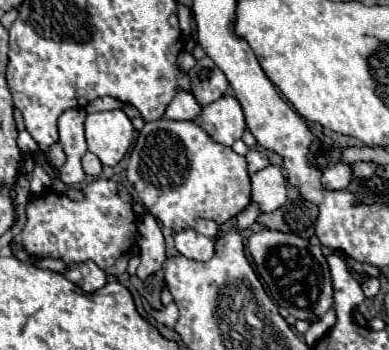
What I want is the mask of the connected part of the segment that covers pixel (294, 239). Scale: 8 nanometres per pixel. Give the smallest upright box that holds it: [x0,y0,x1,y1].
[247,228,333,322]

